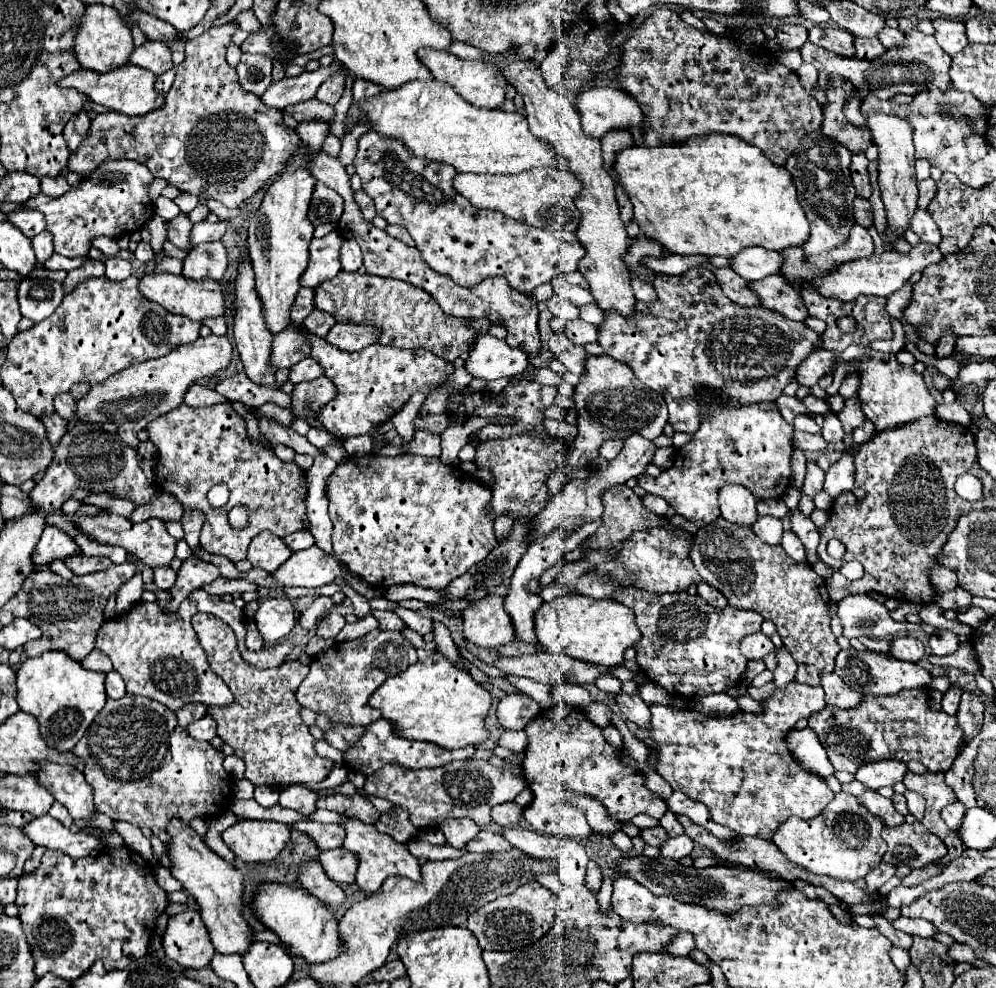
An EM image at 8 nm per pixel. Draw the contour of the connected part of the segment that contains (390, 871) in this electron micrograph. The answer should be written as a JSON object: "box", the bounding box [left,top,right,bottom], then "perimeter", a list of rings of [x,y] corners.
{"box":[339,818,419,894],"perimeter":[[[345,818],[343,822],[339,822],[339,826],[345,830],[345,838],[343,838],[341,848],[355,854],[359,860],[357,886],[365,894],[375,894],[379,890],[379,886],[383,884],[383,880],[389,876],[405,876],[411,880],[419,880],[419,862],[417,862],[417,858],[413,858],[409,854],[405,844],[391,840],[387,834],[381,834],[373,824],[365,824],[357,818]]]}

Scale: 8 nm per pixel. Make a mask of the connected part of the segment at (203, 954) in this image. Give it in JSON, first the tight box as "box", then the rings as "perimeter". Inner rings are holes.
{"box":[163,910,215,968],"perimeter":[[[185,910],[169,918],[163,934],[163,950],[167,958],[183,968],[203,968],[211,962],[215,948],[211,946],[211,938],[207,936],[199,912]]]}

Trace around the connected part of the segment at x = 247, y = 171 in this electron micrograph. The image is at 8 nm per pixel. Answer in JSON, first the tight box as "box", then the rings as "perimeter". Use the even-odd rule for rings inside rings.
{"box":[69,24,299,208],"perimeter":[[[235,24],[213,26],[201,36],[187,42],[185,60],[175,66],[177,76],[169,94],[165,96],[165,106],[135,118],[115,112],[97,114],[91,120],[87,138],[71,154],[69,170],[79,176],[87,176],[89,170],[95,170],[95,166],[105,160],[137,160],[141,164],[147,164],[155,178],[165,178],[171,186],[177,186],[183,192],[189,192],[201,200],[217,200],[227,208],[237,208],[271,178],[275,178],[283,170],[285,162],[295,156],[299,138],[291,128],[283,126],[283,116],[279,110],[263,106],[263,102],[259,102],[255,94],[247,94],[239,88],[235,68],[231,68],[225,60],[225,50],[235,30]]]}

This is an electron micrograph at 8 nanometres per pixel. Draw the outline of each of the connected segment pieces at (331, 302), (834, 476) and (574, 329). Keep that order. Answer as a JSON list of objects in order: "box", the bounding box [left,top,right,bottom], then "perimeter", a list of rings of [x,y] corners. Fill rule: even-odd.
[{"box":[313,270,475,362],"perimeter":[[[341,270],[335,278],[319,284],[315,288],[313,304],[315,304],[317,310],[323,310],[323,312],[335,316],[337,322],[375,322],[375,326],[381,326],[379,344],[383,344],[383,346],[423,348],[423,350],[429,350],[435,356],[447,360],[447,362],[455,362],[463,352],[467,352],[471,348],[471,342],[475,342],[475,332],[467,326],[469,320],[445,316],[445,312],[439,308],[439,304],[427,292],[423,292],[417,286],[411,286],[411,284],[407,284],[403,280],[393,280],[393,278],[381,278],[381,276]]]},{"box":[825,452,855,498],"perimeter":[[[843,452],[843,456],[825,472],[825,492],[837,498],[843,490],[853,488],[855,466],[853,466],[853,452]]]},{"box":[565,318,597,346],"perimeter":[[[581,318],[569,320],[565,324],[565,334],[575,342],[577,346],[585,346],[589,342],[597,342],[597,328],[591,326],[589,322],[583,322]]]}]

